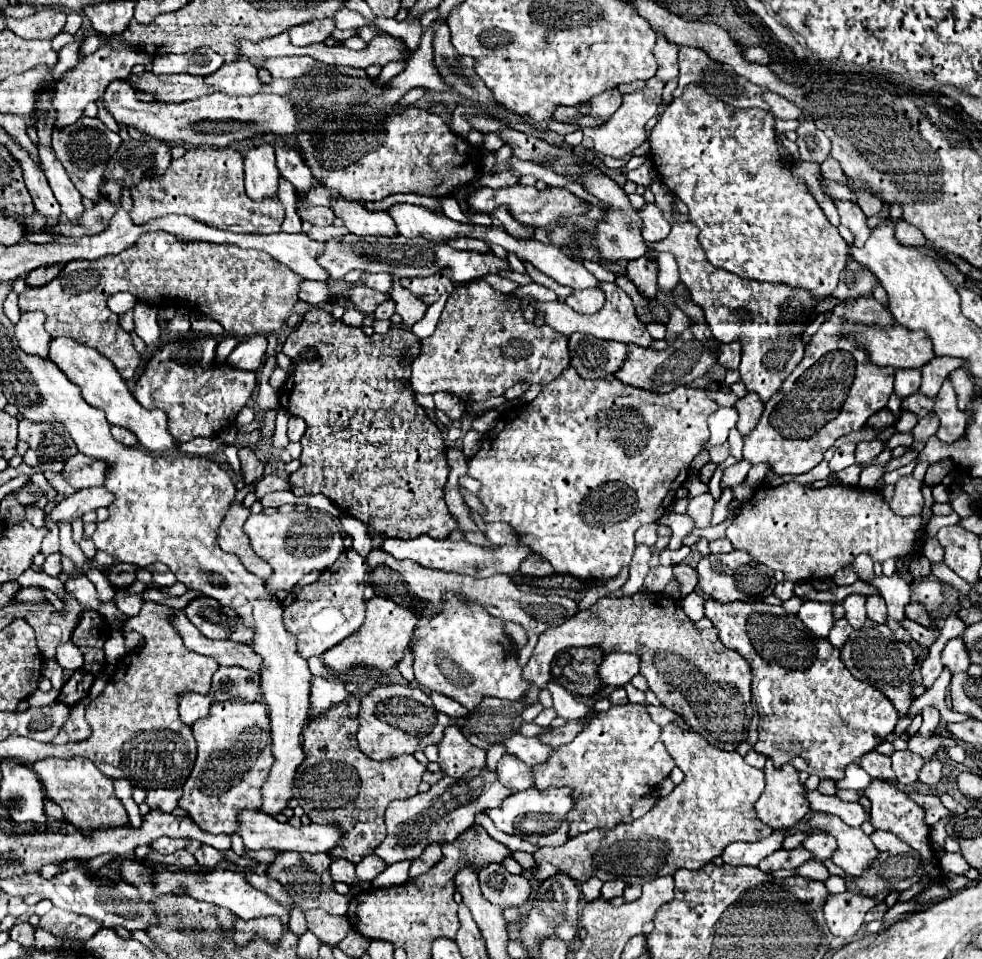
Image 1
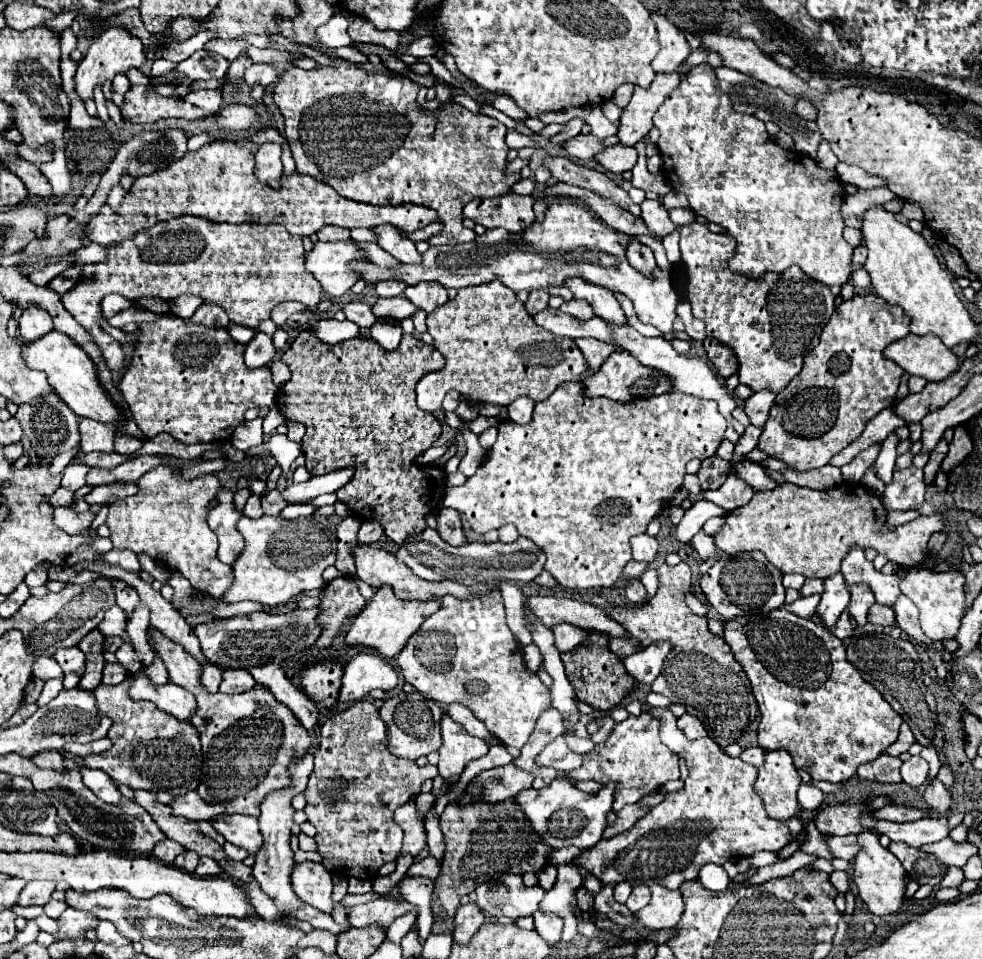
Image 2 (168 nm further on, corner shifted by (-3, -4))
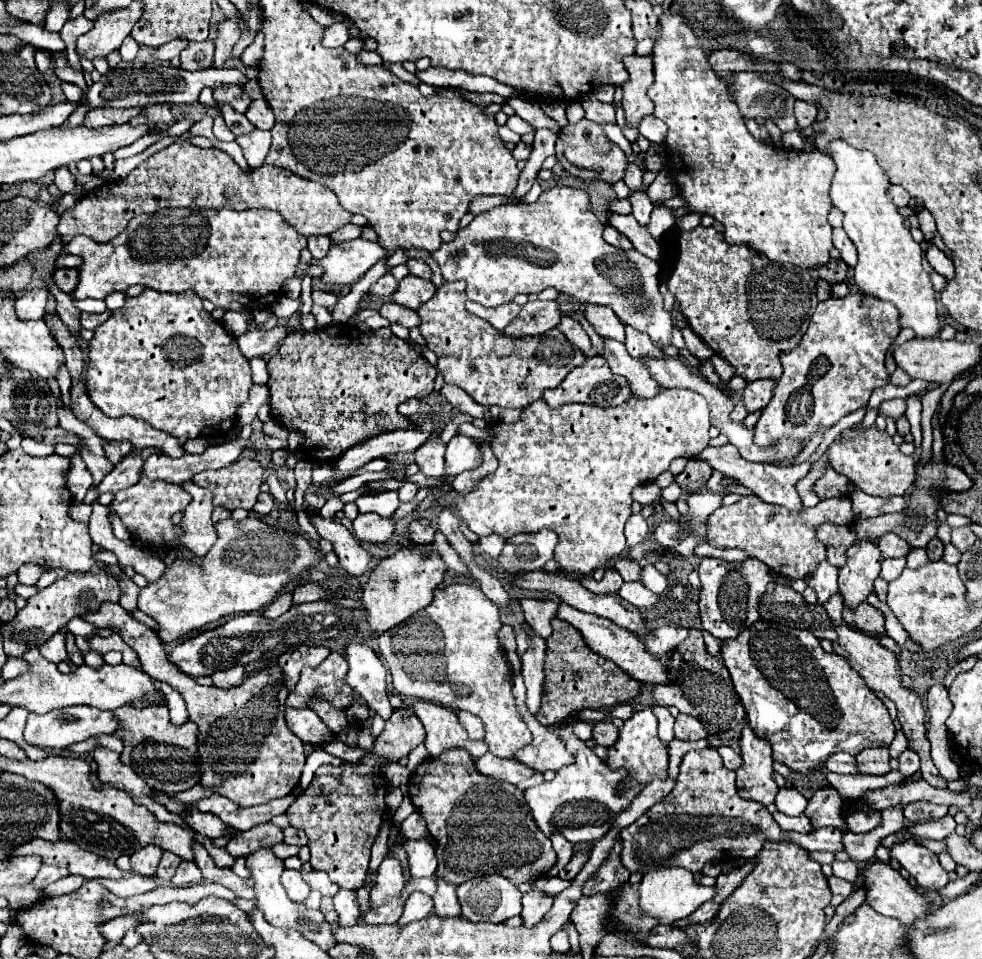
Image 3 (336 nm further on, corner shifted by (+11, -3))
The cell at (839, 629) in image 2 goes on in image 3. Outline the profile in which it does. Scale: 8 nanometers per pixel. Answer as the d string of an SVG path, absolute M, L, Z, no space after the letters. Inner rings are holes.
M838 593L832 595L830 601L824 603L824 609L826 609L832 625L836 625L836 627L838 625L844 625L844 619L842 619L842 601L840 601L840 595Z

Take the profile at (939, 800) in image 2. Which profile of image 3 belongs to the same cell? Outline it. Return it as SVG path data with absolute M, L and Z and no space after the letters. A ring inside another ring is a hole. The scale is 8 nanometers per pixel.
M914 801L914 803L910 803L910 805L904 807L904 815L912 823L944 817L946 813L948 813L946 805L934 805L934 803L928 803L928 801Z

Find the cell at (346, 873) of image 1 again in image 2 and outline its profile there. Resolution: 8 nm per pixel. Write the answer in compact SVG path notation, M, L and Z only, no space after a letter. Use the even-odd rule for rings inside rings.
M348 878L348 882L350 882L348 894L366 894L366 892L372 892L372 882L368 882L368 880Z

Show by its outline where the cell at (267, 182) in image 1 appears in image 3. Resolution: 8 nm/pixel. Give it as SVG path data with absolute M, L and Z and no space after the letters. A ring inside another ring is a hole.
M254 129L250 135L236 137L236 143L242 147L242 153L250 165L250 169L258 169L264 165L264 159L270 151L270 133Z

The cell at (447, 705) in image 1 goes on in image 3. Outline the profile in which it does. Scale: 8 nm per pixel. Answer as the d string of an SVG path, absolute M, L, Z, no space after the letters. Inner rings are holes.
M458 711L456 715L458 715L460 725L468 731L468 735L472 739L482 739L484 737L484 725L482 725L482 721L476 715L472 715L468 711Z

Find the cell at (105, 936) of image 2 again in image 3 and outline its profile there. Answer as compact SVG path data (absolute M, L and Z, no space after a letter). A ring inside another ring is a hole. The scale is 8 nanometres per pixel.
M116 917L112 921L106 921L102 923L98 929L100 929L100 935L108 941L108 943L120 943L122 937L126 935L126 931L134 929L138 923L136 917Z

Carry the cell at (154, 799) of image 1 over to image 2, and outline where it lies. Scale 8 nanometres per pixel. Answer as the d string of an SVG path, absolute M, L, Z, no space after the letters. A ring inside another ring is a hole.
M186 792L184 796L178 796L172 808L176 816L184 816L188 820L212 820L214 816L222 814L222 806L202 800L198 792Z

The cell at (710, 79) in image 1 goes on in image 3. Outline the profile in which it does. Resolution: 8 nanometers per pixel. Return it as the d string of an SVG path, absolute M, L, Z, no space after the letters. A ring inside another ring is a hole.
M740 71L740 73L730 73L730 75L732 75L732 81L728 83L728 93L736 101L744 119L762 117L764 121L774 121L782 133L796 129L796 117L794 117L794 109L792 109L796 99L786 89L782 89L776 83L762 81L760 75L752 73L752 71Z

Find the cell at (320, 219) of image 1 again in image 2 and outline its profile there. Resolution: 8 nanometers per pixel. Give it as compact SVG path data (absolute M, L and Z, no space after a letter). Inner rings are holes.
M324 226L318 232L318 240L322 242L338 242L338 240L350 240L350 230L338 228L338 226Z

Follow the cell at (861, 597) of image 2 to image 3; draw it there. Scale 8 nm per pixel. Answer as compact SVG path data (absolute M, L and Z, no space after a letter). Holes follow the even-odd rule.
M872 541L854 543L848 549L848 563L840 569L838 589L848 609L858 607L874 591L872 583L880 573L880 551Z

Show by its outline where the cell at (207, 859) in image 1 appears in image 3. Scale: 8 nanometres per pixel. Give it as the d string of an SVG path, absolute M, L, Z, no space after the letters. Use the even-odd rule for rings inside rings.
M182 861L180 867L176 869L176 875L172 877L172 885L184 887L184 885L192 885L192 883L202 883L202 873L194 865L194 861Z

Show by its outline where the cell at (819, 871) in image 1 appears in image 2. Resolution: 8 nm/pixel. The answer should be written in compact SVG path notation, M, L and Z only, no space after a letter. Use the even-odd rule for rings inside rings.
M834 872L834 874L830 874L830 882L836 886L836 890L838 892L842 892L842 894L846 894L848 890L850 890L850 876L846 874L846 872Z

